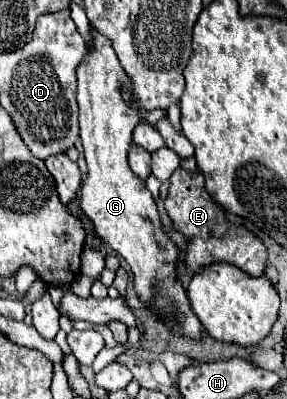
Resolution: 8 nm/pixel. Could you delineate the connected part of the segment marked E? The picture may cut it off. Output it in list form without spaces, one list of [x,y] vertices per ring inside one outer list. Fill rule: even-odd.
[[[178,168],[170,178],[170,190],[164,204],[168,216],[172,218],[172,226],[192,240],[186,248],[186,266],[192,276],[214,262],[234,264],[250,276],[264,274],[268,260],[266,246],[244,226],[236,226],[226,218],[224,208],[204,188],[204,176],[200,172],[188,172],[184,168]]]

